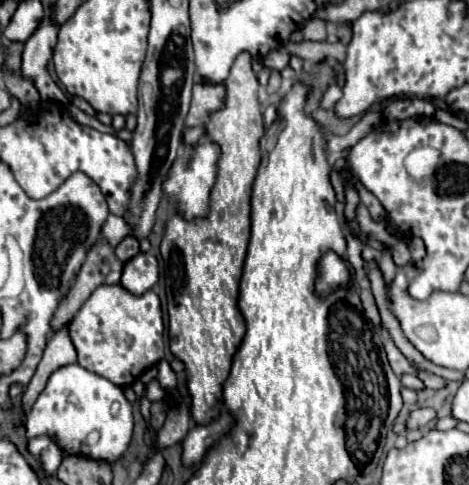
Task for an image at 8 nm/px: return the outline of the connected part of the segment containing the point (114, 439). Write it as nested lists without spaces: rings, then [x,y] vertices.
[[[78,363],[58,367],[44,391],[38,395],[28,421],[26,437],[50,437],[64,457],[78,455],[92,461],[116,463],[132,439],[132,404],[106,377],[100,377]]]

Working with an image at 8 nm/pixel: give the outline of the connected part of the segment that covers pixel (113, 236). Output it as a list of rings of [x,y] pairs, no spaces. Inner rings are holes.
[[[108,215],[106,223],[102,227],[104,237],[108,237],[108,241],[112,241],[114,247],[122,241],[122,237],[130,235],[132,231],[134,231],[134,227],[124,217],[118,217],[118,215]]]

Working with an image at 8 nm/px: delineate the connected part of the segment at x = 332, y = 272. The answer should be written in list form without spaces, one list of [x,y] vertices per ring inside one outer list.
[[[326,253],[320,259],[318,265],[318,281],[316,281],[316,289],[324,295],[330,293],[332,289],[338,289],[340,285],[346,285],[350,281],[350,265],[348,261],[340,259],[336,253]]]

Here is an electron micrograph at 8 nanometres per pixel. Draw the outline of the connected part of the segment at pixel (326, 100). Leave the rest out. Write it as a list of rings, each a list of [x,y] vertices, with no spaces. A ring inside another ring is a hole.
[[[337,84],[331,85],[327,91],[325,92],[322,101],[321,101],[321,107],[325,109],[333,108],[335,103],[341,99],[343,93],[341,87]]]

